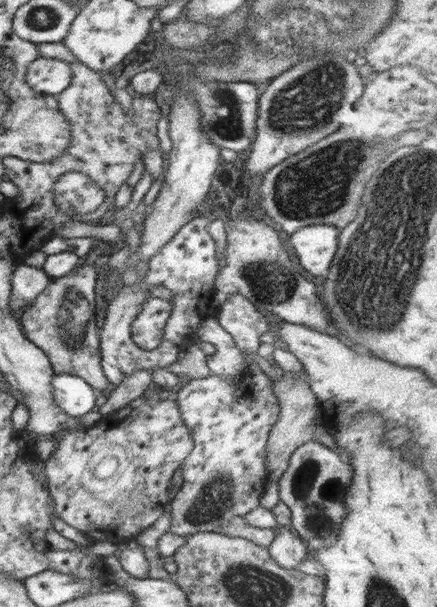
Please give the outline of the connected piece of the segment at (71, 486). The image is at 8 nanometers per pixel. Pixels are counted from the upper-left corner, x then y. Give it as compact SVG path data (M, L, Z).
M151 382L139 397L136 397L131 403L122 407L121 410L102 417L95 424L96 426L86 428L85 431L65 431L61 433L62 439L57 444L56 453L44 463L44 474L48 481L48 491L50 492L50 497L53 498L55 502L54 512L59 516L59 519L65 521L67 525L71 525L71 527L75 527L75 529L89 534L93 537L94 542L107 542L109 539L109 542L121 544L123 541L129 541L133 539L133 537L141 534L142 531L151 529L155 520L159 519L162 514L170 512L170 481L175 471L181 467L181 463L189 457L189 453L193 451L195 445L193 444L193 438L191 438L191 431L185 426L185 422L182 420L176 396L171 394L171 397L162 400L160 392L161 387L159 387L158 390L156 383Z

